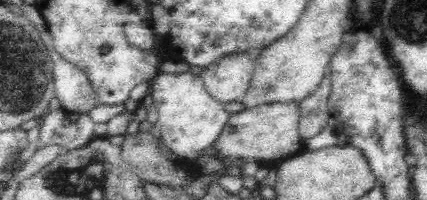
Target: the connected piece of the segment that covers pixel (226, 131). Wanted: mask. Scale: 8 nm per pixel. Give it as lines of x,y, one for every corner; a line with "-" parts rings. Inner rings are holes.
297,103
256,105
231,114
212,145
224,158
228,156
258,161
278,159
300,151
300,141
303,139
298,134
298,121

